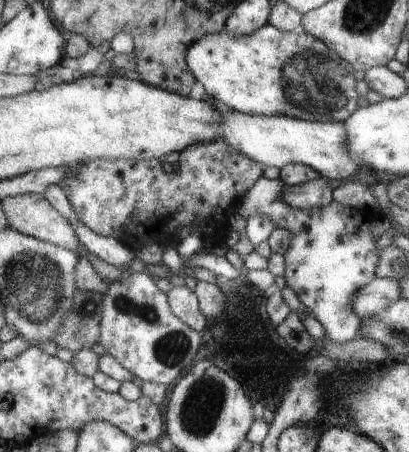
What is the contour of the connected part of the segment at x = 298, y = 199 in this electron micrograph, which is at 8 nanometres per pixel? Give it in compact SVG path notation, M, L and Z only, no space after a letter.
M321 177L313 178L303 184L283 185L281 200L291 208L309 209L325 206L332 200L332 190L328 181Z

